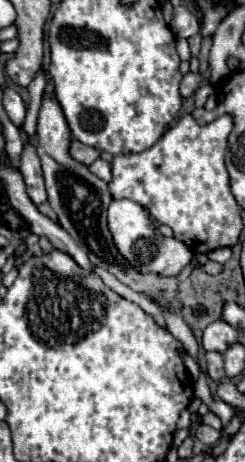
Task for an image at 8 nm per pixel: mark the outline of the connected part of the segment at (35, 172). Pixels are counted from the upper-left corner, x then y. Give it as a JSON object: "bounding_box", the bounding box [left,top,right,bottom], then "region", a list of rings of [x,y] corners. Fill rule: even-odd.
{"bounding_box":[20,145,48,205],"region":[[[26,145],[22,151],[22,159],[20,159],[20,173],[24,177],[26,183],[26,191],[30,195],[30,199],[40,205],[48,199],[46,195],[46,187],[44,187],[44,177],[42,177],[42,169],[40,169],[40,159],[34,151],[32,145]]]}

